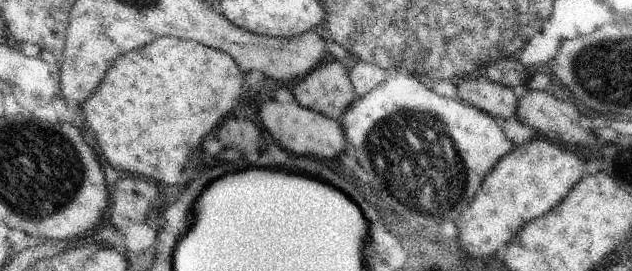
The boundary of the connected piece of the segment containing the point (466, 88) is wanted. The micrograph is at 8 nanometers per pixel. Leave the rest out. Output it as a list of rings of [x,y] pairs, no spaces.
[[[484,74],[471,76],[458,83],[458,99],[493,117],[514,118],[518,99],[511,88],[489,81]]]

